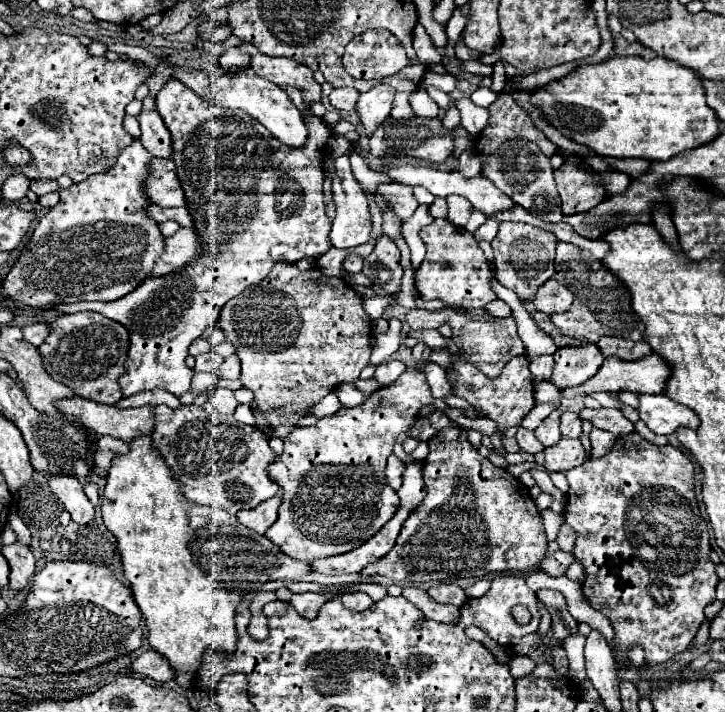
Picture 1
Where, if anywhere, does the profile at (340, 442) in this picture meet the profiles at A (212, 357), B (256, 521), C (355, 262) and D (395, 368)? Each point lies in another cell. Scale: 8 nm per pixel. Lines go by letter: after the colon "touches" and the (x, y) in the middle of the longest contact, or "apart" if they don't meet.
A: apart
B: touches (277, 513)
C: apart
D: touches (394, 381)

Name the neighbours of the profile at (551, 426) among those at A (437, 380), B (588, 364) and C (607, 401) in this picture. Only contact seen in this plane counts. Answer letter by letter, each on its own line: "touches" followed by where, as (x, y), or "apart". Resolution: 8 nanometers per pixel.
A: apart
B: apart
C: apart

